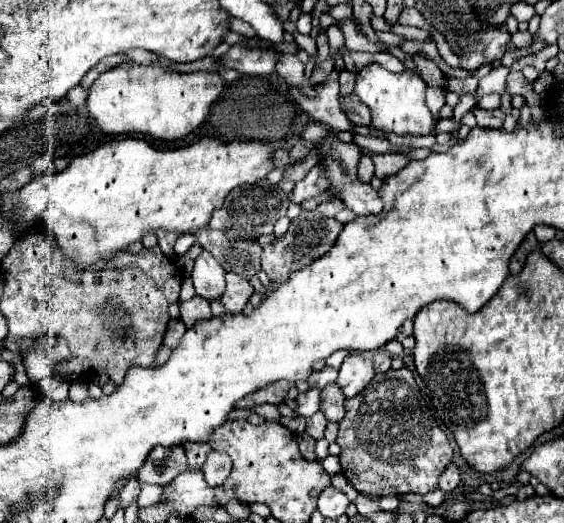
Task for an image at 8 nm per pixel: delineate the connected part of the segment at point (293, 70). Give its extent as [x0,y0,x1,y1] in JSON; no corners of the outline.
[275,53,313,95]

